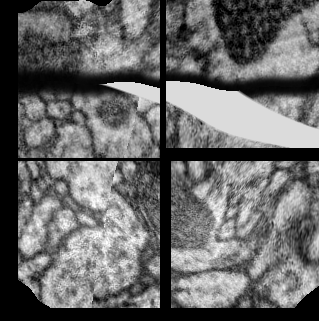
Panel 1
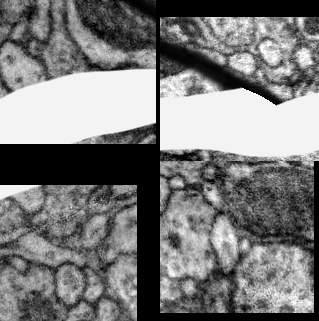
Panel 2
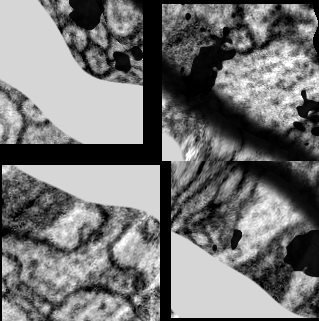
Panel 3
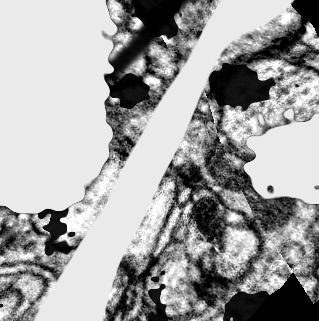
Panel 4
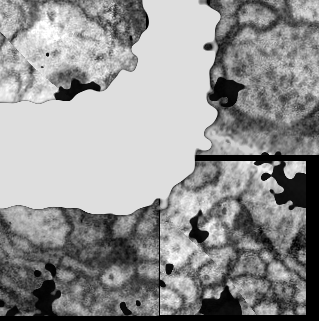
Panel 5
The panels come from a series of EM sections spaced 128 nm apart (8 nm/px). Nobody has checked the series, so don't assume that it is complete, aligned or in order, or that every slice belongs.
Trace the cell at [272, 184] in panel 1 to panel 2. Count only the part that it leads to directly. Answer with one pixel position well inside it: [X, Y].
[281, 92]

